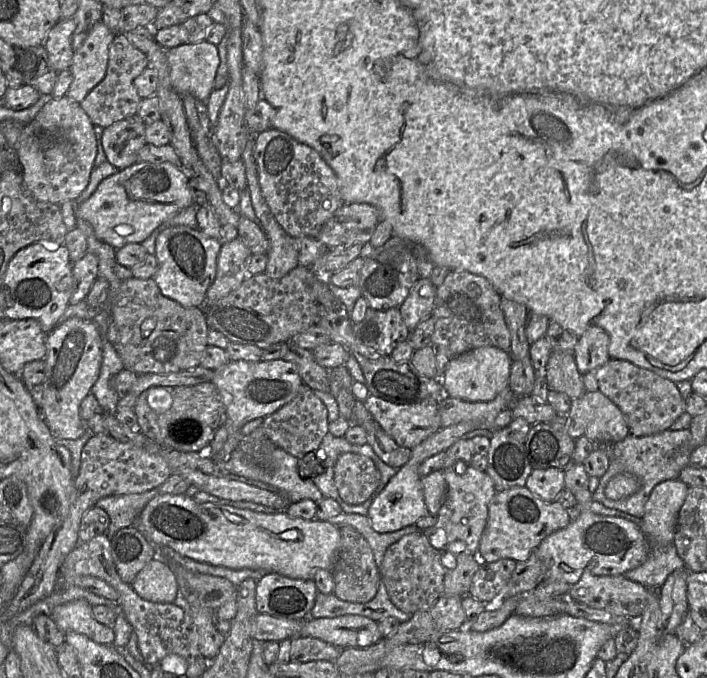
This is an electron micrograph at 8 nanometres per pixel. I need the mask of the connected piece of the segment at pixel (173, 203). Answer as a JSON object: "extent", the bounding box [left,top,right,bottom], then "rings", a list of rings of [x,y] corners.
{"extent":[76,161,194,250],"rings":[[[141,161],[105,178],[86,201],[77,203],[76,222],[77,218],[89,222],[96,237],[117,250],[128,243],[142,243],[165,220],[192,205],[194,203],[188,188],[188,176],[181,167],[170,162]]]}

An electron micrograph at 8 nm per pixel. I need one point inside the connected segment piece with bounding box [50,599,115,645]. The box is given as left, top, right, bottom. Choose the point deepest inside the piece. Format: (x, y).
(76, 616)

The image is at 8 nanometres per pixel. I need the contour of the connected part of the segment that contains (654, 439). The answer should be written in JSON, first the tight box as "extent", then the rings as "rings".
{"extent":[593,428,691,525],"rings":[[[689,428],[675,431],[669,429],[641,437],[629,433],[622,441],[608,445],[610,446],[607,449],[610,454],[610,461],[611,459],[617,459],[617,462],[624,463],[625,472],[623,473],[634,475],[640,482],[640,489],[628,498],[611,500],[605,496],[606,483],[599,482],[593,494],[593,501],[600,502],[607,508],[616,509],[638,518],[637,520],[626,520],[640,525],[646,502],[654,487],[664,481],[678,479],[681,470],[690,464],[690,451],[685,449],[690,437],[691,431]]]}

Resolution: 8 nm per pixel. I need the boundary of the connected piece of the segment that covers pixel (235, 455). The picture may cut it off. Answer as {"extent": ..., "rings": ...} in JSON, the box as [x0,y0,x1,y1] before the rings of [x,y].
{"extent":[224,435,324,503],"rings":[[[267,435],[262,438],[243,438],[232,451],[224,469],[242,475],[247,479],[261,481],[272,485],[284,494],[291,503],[304,499],[320,502],[324,496],[309,478],[301,477],[299,473],[299,459],[282,448],[276,446]]]}

